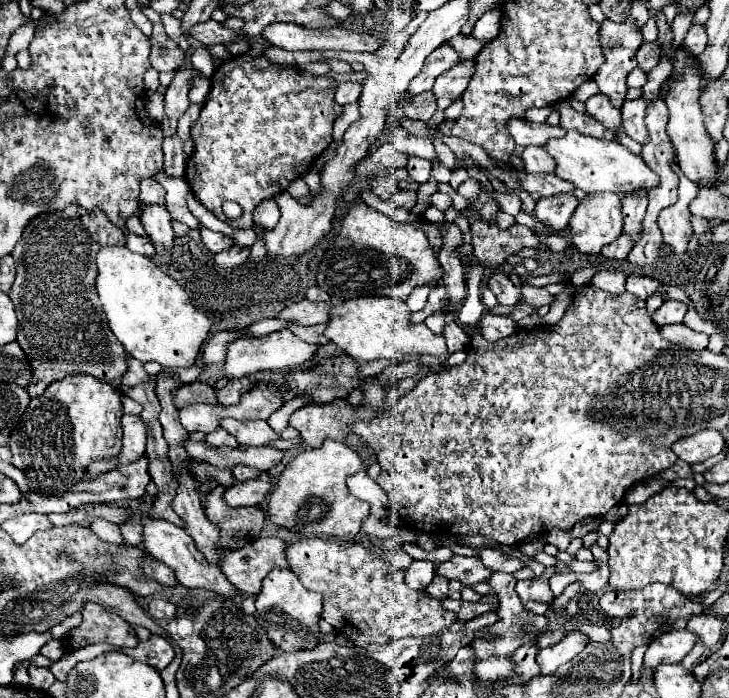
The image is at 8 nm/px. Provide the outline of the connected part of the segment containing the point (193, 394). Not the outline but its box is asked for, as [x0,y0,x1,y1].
[175,382,219,408]

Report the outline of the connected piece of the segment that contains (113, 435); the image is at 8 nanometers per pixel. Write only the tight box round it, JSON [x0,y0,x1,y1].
[9,374,123,494]

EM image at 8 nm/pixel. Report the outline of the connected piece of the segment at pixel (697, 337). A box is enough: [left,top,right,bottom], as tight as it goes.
[659,324,709,350]

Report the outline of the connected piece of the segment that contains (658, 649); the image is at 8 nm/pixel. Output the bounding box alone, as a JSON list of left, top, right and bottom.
[645,630,697,670]

